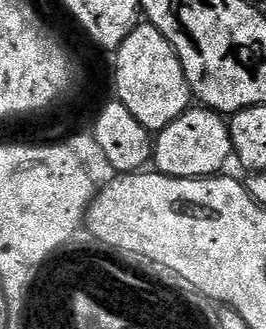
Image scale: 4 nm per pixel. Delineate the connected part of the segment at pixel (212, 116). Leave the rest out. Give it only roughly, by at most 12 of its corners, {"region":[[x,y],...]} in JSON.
{"region":[[194,106],[157,133],[165,176],[217,176],[234,155],[229,123]]}

